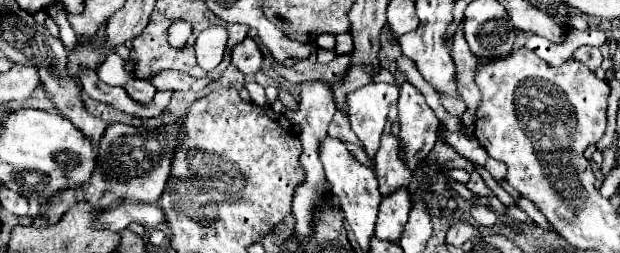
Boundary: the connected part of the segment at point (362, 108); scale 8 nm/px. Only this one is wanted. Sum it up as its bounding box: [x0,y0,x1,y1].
[348,82,398,170]

